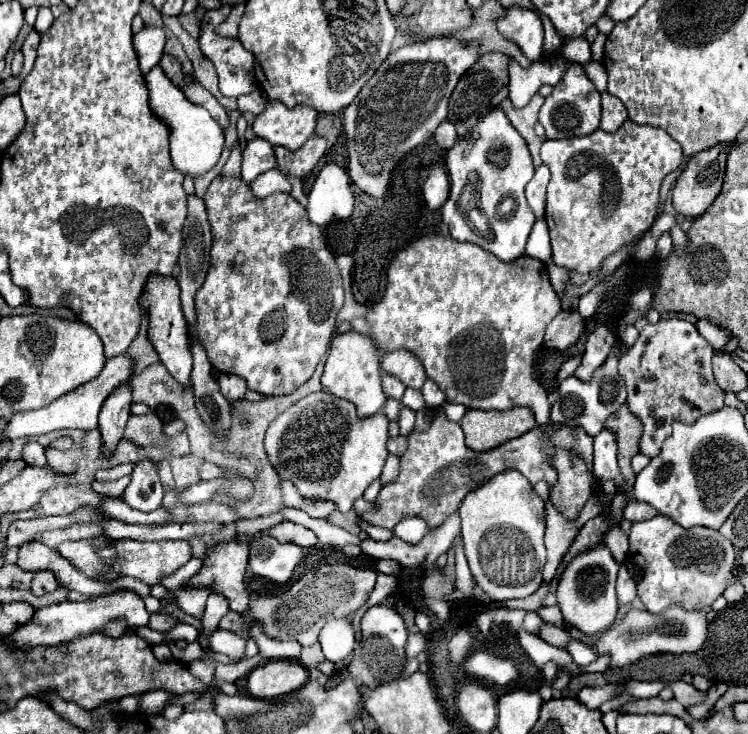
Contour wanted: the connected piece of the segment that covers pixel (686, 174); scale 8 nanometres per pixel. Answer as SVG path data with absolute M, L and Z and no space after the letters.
M720 143L720 145L714 145L712 149L706 149L702 153L696 153L688 159L684 171L680 173L676 185L674 185L674 191L672 191L672 203L676 207L676 211L684 217L698 217L702 215L708 205L714 203L714 199L718 197L720 189L722 189L722 181L724 181L724 175L726 175L726 157L728 157L728 145L730 143Z

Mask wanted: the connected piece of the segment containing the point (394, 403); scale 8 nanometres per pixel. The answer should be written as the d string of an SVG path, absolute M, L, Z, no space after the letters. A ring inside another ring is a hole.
M388 399L386 405L384 405L384 415L390 421L396 421L400 417L400 409L402 409L402 403L398 399Z

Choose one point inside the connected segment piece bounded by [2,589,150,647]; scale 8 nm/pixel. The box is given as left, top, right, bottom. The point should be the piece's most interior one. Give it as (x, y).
(59, 623)

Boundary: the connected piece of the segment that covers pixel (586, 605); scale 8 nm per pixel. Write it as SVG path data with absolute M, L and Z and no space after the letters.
M600 543L598 547L574 557L572 563L562 573L558 591L556 591L558 607L564 615L564 619L570 625L574 625L576 629L580 629L584 635L596 635L614 625L616 611L618 611L616 591L614 591L616 573L618 573L618 563L610 557L606 543Z

